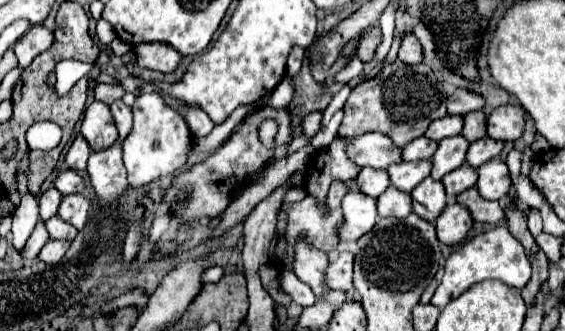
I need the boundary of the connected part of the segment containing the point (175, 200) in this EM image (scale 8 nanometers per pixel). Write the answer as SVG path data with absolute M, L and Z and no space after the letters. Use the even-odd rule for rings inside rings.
M265 106L257 114L247 116L243 120L243 124L231 134L231 138L217 152L213 152L205 162L195 164L193 168L189 168L189 170L181 172L177 178L173 178L173 186L167 190L163 200L169 202L171 212L177 214L181 218L181 222L189 224L189 222L199 220L201 216L213 218L213 216L221 214L227 208L229 196L233 196L237 184L241 182L241 186L245 186L247 172L259 170L263 160L269 160L273 156L273 150L265 148L259 142L259 130L257 130L259 122L269 120L269 118L273 118L279 124L279 130L277 130L277 136L275 136L275 146L291 142L291 130L289 130L291 118L289 118L289 112L287 110L273 110L273 108Z

